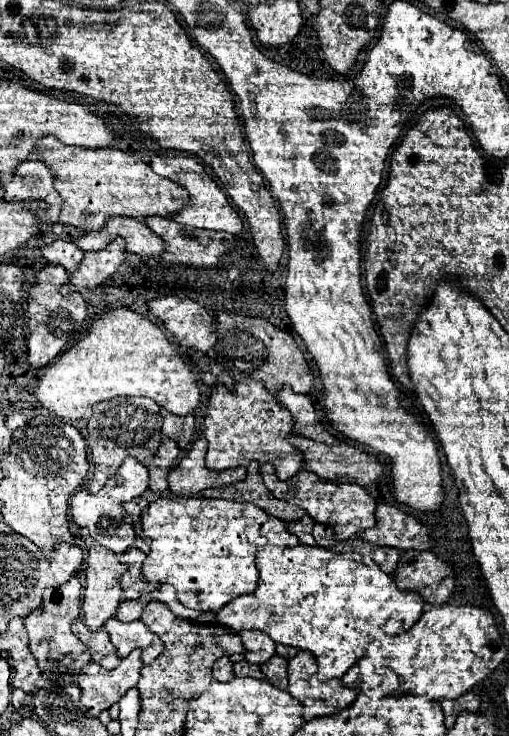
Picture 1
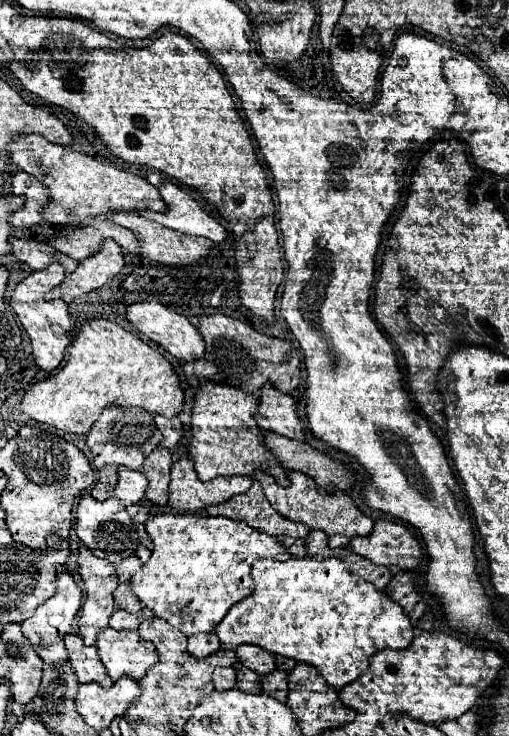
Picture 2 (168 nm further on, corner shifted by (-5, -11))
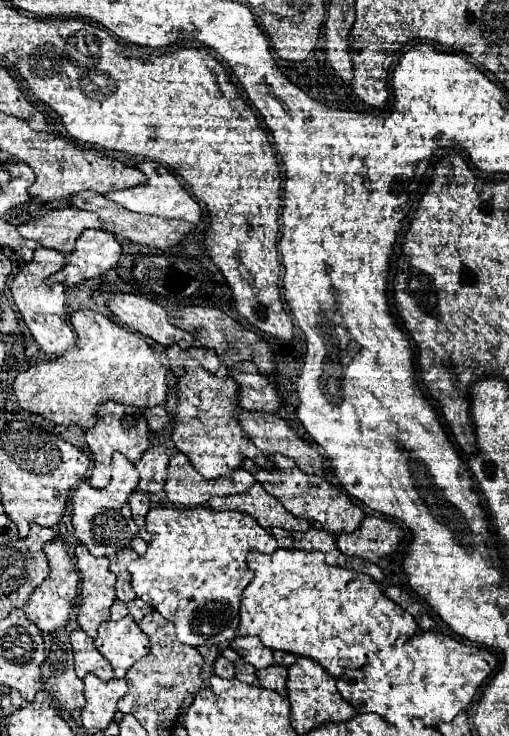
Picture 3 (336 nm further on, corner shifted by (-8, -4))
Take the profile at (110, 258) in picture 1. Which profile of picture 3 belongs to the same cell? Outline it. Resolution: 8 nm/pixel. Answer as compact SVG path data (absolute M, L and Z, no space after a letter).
M84 230L70 254L66 254L66 264L56 274L52 274L47 284L60 282L64 286L80 284L82 280L100 276L100 272L112 268L120 260L120 244L112 232L106 230Z

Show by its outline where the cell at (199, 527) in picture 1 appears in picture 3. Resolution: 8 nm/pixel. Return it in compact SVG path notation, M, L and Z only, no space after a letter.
M152 508L146 514L146 530L152 532L152 542L144 556L128 564L132 576L132 588L138 598L148 602L156 612L176 626L176 636L188 646L206 646L230 642L236 636L240 622L240 598L244 588L252 580L252 572L246 566L248 552L274 554L276 540L264 530L250 514L242 512L216 512L212 508Z

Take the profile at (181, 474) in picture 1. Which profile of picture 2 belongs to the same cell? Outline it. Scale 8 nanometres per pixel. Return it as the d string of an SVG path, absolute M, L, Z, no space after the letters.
M181 459L171 467L169 483L169 507L177 513L195 513L207 505L223 503L233 495L245 493L251 487L253 479L235 475L235 477L217 477L213 481L199 481L193 467L193 459Z

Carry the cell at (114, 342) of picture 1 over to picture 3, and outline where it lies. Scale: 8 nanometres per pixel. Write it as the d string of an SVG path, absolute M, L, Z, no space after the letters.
M92 310L74 312L70 316L70 324L76 332L74 348L66 350L62 356L48 356L46 360L40 360L28 366L24 372L20 372L14 378L12 388L22 410L40 414L42 418L54 424L62 424L62 426L76 424L76 426L82 426L83 429L89 429L98 420L98 406L108 400L114 400L126 406L136 406L136 408L152 408L166 402L166 392L168 392L166 368L162 366L160 356L146 344L142 336L124 330L122 326L114 324L112 320Z

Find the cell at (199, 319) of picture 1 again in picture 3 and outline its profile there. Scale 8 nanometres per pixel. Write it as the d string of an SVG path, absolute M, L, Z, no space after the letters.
M118 292L108 300L108 308L126 328L152 338L162 346L178 344L180 348L190 348L194 344L194 338L188 332L172 326L164 308L146 296Z

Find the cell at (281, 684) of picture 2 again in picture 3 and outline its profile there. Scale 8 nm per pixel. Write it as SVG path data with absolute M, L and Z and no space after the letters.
M270 666L270 668L264 668L264 670L258 670L256 672L258 680L260 680L260 686L268 688L268 690L276 690L280 692L282 696L286 696L286 678L288 678L288 670L284 666Z

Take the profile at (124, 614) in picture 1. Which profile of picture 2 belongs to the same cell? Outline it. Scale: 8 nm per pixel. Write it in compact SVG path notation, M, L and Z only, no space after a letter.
M117 609L111 617L111 627L119 631L137 631L141 621L143 621L141 613L127 613L123 609Z

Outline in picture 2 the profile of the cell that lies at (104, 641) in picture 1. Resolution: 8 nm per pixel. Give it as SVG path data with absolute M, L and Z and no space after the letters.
M75 633L65 637L65 645L69 651L69 661L71 667L79 679L79 683L99 683L101 687L111 687L113 679L107 675L105 665L99 659L99 651L97 647L87 647L83 645L83 639Z

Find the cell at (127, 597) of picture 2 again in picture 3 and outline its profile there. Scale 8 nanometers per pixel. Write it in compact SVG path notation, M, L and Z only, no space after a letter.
M116 562L114 568L112 568L112 572L114 572L116 578L118 578L118 580L116 580L116 598L122 600L122 602L134 600L136 594L134 594L132 586L130 586L130 574L128 574L128 570L126 570L120 562Z

